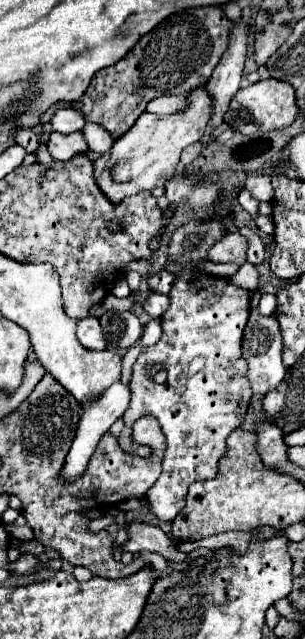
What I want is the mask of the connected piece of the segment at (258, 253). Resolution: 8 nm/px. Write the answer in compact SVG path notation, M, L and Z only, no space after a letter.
M241 228L239 233L246 236L248 239L248 245L253 245L253 250L249 250L248 252L248 262L252 262L252 264L260 264L262 260L264 260L264 254L266 254L266 250L264 250L264 242L260 238L257 232L250 228Z

